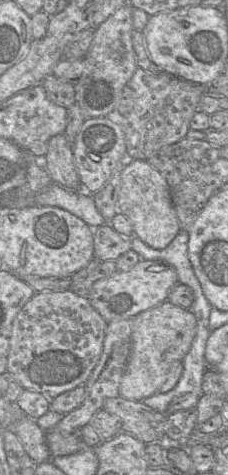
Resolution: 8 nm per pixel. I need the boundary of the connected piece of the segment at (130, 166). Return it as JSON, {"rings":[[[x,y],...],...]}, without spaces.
{"rings":[[[128,159],[124,163],[118,211],[130,220],[134,236],[156,249],[166,248],[181,230],[168,182],[147,160]]]}

